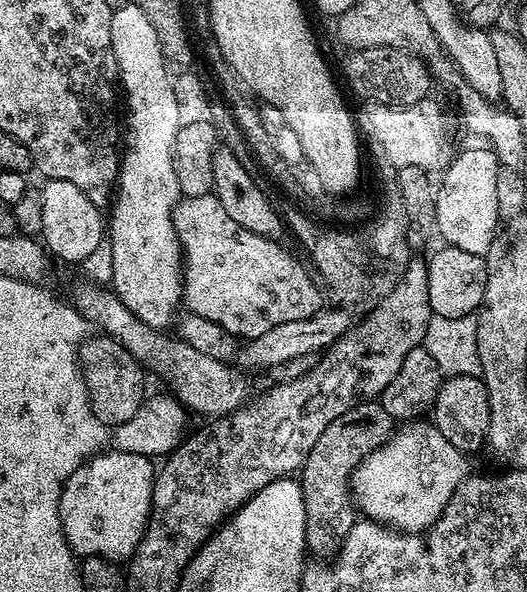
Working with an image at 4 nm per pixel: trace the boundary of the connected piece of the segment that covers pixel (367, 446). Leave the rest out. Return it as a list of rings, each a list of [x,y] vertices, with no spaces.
[[[362,401],[343,417],[335,417],[323,429],[315,449],[307,457],[299,472],[299,482],[305,502],[305,545],[317,557],[333,557],[340,551],[347,533],[358,522],[359,512],[351,498],[351,476],[361,460],[389,440],[395,430],[395,421],[380,401]]]

